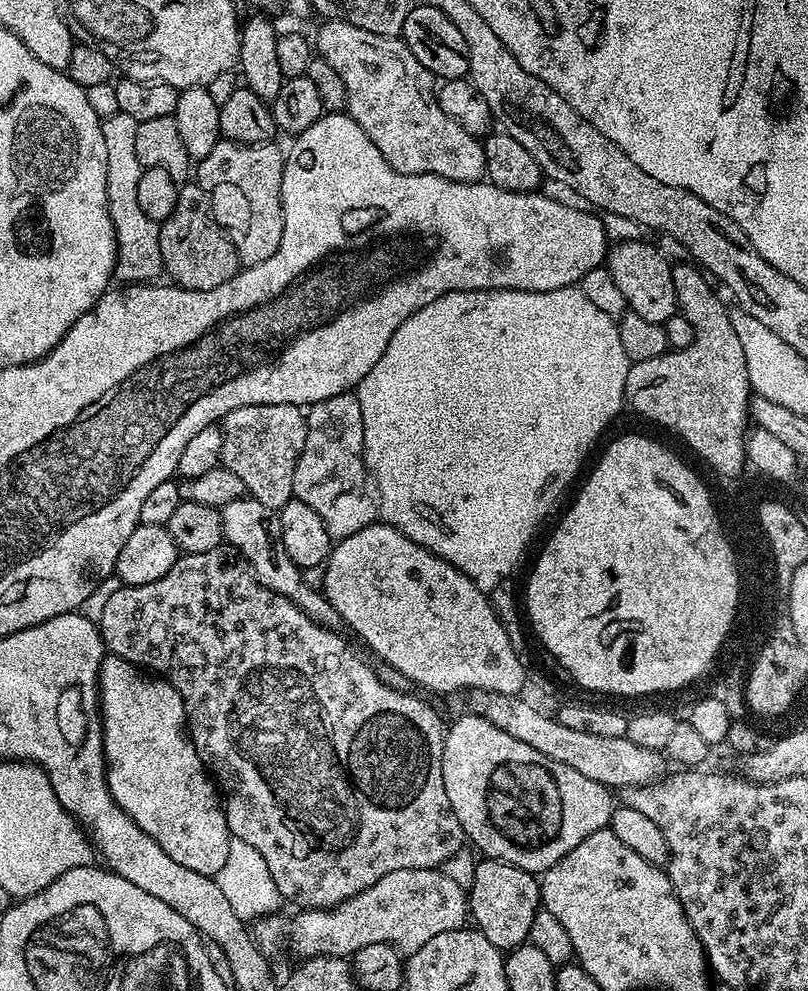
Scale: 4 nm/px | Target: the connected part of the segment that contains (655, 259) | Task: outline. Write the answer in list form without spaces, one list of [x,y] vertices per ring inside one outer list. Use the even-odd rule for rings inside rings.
[[[624,240],[621,244],[613,243],[606,257],[606,267],[610,278],[622,290],[622,298],[626,298],[628,308],[638,318],[646,318],[646,322],[665,324],[672,316],[677,315],[676,295],[674,294],[674,282],[672,281],[672,264],[652,244],[644,240]]]

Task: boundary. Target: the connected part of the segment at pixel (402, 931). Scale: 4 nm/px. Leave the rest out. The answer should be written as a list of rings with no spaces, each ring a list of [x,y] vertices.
[[[407,868],[394,870],[374,886],[363,888],[354,898],[337,908],[310,908],[297,911],[286,940],[292,943],[300,958],[309,956],[351,957],[370,942],[394,944],[401,953],[410,954],[418,946],[426,946],[434,934],[461,927],[469,915],[465,885],[440,868]]]

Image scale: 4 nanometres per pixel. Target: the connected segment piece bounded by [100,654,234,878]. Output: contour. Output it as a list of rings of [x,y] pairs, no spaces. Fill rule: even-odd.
[[[105,655],[100,667],[100,720],[104,723],[108,789],[118,806],[139,828],[146,830],[146,834],[150,834],[150,838],[154,838],[154,842],[174,858],[174,862],[187,866],[189,870],[198,870],[198,874],[216,877],[226,863],[234,837],[228,830],[221,793],[198,750],[192,745],[184,703],[176,687],[169,680],[149,674],[120,656]]]

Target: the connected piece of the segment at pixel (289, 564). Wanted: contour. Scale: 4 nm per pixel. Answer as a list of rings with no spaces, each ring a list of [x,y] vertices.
[[[245,494],[234,502],[226,502],[226,506],[220,509],[220,517],[225,541],[243,556],[262,586],[266,586],[274,594],[290,598],[294,606],[301,608],[321,628],[336,630],[341,627],[341,618],[334,610],[334,606],[330,606],[323,591],[319,587],[311,588],[304,581],[305,573],[290,558],[290,554],[286,554],[286,546],[282,546],[282,526],[277,509],[262,506],[262,502]]]

